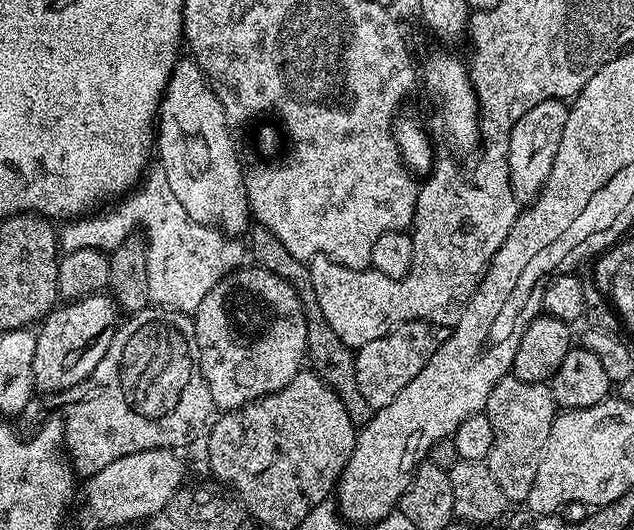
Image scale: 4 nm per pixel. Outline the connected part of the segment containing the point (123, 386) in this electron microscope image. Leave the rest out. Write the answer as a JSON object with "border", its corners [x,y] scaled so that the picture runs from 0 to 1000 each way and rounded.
{"border":[[[251,579],[210,591],[200,604],[197,613],[194,608],[185,619],[181,640],[174,647],[167,670],[161,670],[161,685],[148,692],[136,717],[103,734],[91,749],[91,757],[101,762],[99,845],[115,887],[132,904],[161,889],[161,881],[180,874],[180,866],[192,866],[192,858],[211,858],[211,851],[284,843],[301,821],[303,808],[322,792],[326,796],[338,779],[331,730],[325,730],[314,679],[306,672],[308,604],[278,583]]]}

